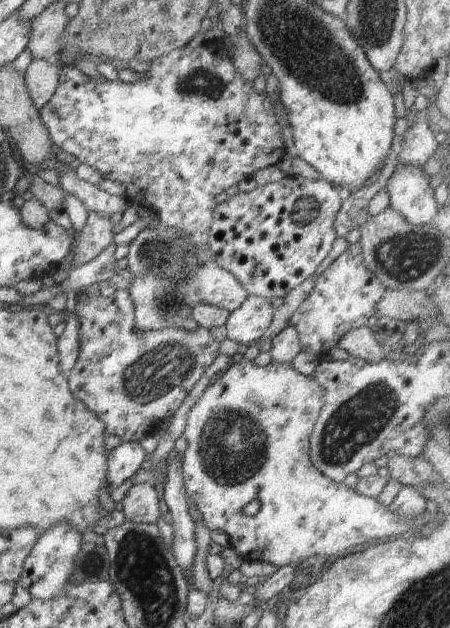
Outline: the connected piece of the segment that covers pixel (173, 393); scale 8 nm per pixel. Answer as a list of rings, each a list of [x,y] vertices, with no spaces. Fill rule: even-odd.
[[[116,290],[112,298],[101,295],[98,298],[75,297],[71,307],[72,313],[79,314],[80,318],[81,348],[75,366],[67,375],[69,390],[103,422],[105,434],[117,435],[122,441],[139,441],[148,435],[156,436],[163,420],[179,410],[193,386],[218,356],[219,342],[214,340],[209,329],[137,331],[134,307],[127,290]]]

